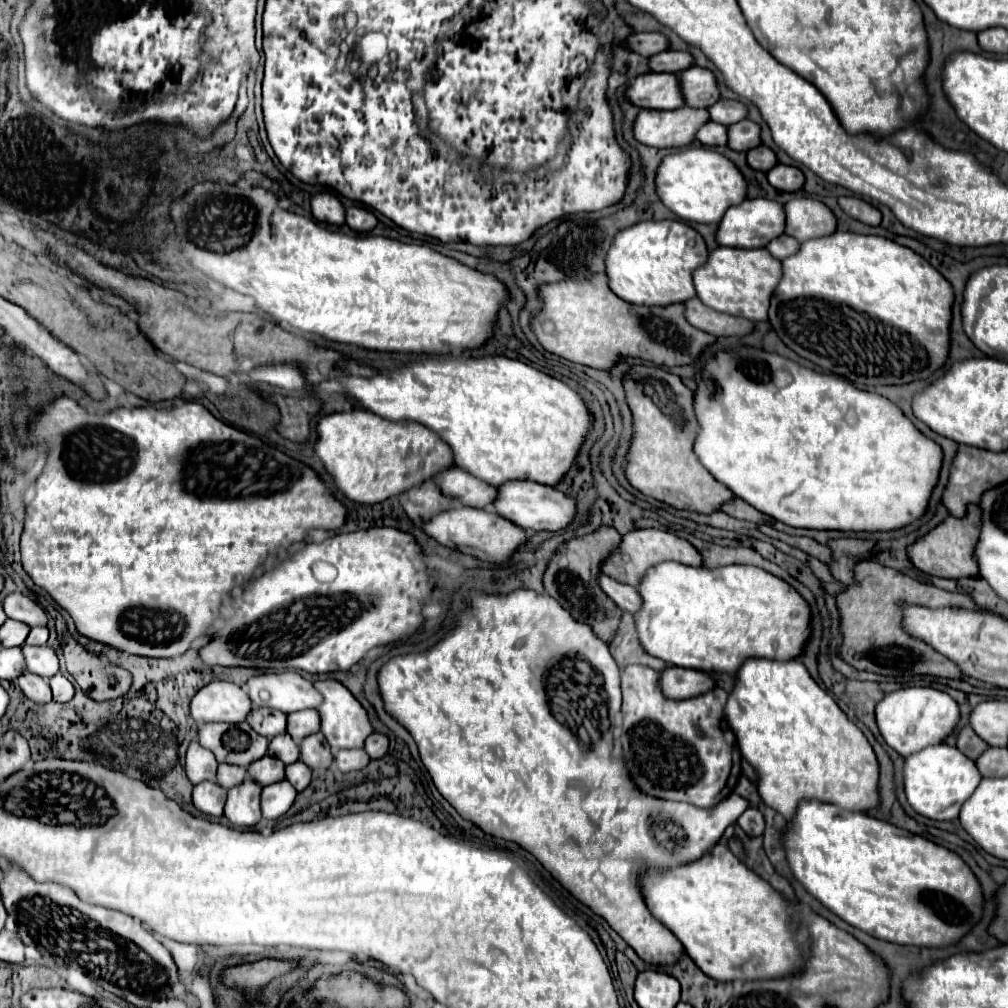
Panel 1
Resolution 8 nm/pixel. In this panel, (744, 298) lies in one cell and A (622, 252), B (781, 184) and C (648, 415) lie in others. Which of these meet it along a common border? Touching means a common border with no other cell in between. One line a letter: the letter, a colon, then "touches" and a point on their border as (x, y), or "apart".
A: touches (693, 271)
B: apart
C: apart

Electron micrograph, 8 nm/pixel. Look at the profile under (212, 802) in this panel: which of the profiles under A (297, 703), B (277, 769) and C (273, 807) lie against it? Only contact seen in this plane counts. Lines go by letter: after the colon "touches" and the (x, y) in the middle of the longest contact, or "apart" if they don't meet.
A: apart
B: apart
C: apart

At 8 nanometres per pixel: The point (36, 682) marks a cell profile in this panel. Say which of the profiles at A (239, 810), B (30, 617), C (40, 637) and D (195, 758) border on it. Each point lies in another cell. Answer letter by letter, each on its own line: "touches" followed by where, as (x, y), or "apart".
A: apart
B: apart
C: apart
D: apart

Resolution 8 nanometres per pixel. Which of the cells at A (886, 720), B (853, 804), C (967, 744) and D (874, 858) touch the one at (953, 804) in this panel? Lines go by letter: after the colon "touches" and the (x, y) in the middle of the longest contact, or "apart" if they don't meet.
A: touches (923, 748)
B: apart
C: touches (964, 754)
D: apart

